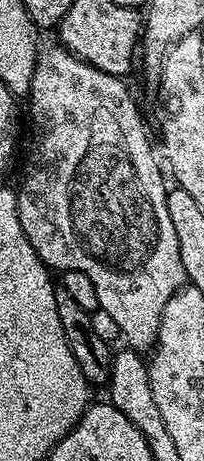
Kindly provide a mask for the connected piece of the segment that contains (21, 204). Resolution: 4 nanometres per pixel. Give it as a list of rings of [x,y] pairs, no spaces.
[[[58,43],[52,45],[52,49],[44,48],[36,57],[31,80],[31,142],[27,145],[27,158],[23,161],[23,178],[20,179],[19,185],[17,184],[17,211],[21,219],[21,231],[25,231],[25,239],[29,239],[33,251],[37,251],[48,270],[81,271],[81,275],[89,275],[89,280],[93,282],[93,291],[97,291],[99,308],[109,311],[109,316],[117,322],[122,340],[134,350],[147,351],[159,338],[159,324],[165,311],[165,303],[169,303],[175,290],[184,288],[187,281],[187,272],[181,263],[181,251],[177,247],[177,231],[173,231],[173,219],[169,219],[169,185],[163,182],[164,170],[161,168],[160,158],[157,153],[155,158],[155,153],[151,150],[147,125],[139,115],[139,107],[134,97],[127,90],[128,82],[85,63]]]

